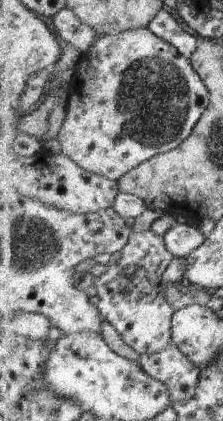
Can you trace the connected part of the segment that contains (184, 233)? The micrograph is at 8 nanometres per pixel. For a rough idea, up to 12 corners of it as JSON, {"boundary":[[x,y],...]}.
{"boundary":[[198,225],[171,227],[163,238],[175,258],[188,258],[205,242]]}

